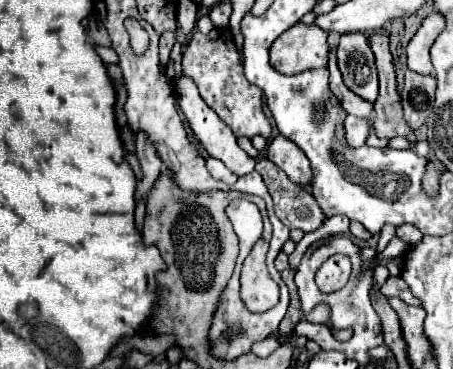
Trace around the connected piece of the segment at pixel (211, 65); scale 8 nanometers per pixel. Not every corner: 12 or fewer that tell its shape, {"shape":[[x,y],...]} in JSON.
{"shape":[[230,29],[194,31],[182,53],[206,105],[236,137],[268,139],[264,93]]}

